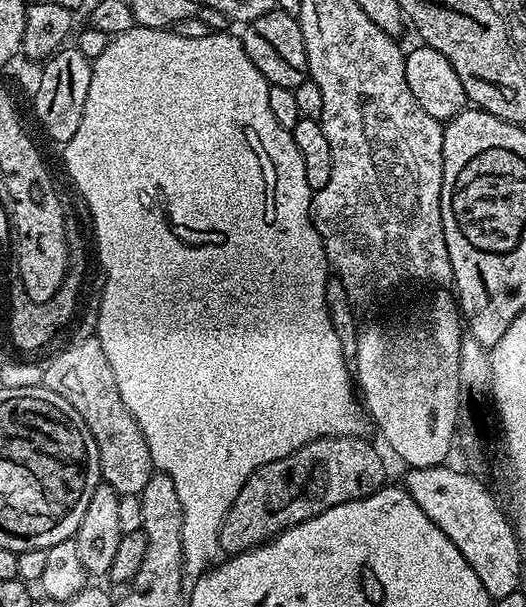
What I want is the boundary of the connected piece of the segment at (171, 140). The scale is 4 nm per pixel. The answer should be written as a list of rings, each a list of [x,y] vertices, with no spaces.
[[[136,25],[128,29],[128,33],[113,36],[107,48],[104,49],[104,53],[92,61],[92,85],[88,85],[88,101],[84,101],[84,117],[80,121],[80,129],[76,129],[76,137],[72,137],[72,141],[64,145],[66,171],[70,174],[71,181],[78,186],[78,191],[82,194],[87,209],[90,210],[90,219],[94,222],[94,239],[98,242],[98,259],[102,262],[103,269],[106,270],[106,288],[102,291],[102,304],[96,307],[96,315],[98,311],[96,338],[104,349],[104,357],[108,357],[108,365],[112,365],[112,373],[116,373],[116,385],[120,388],[120,397],[124,397],[124,405],[128,405],[132,417],[136,417],[136,425],[140,425],[140,433],[144,433],[144,441],[148,441],[148,453],[152,457],[155,468],[164,472],[168,477],[172,477],[172,485],[176,485],[176,493],[180,496],[180,509],[182,510],[182,574],[190,581],[197,581],[201,575],[205,575],[215,560],[219,558],[217,555],[220,555],[220,529],[228,517],[228,509],[232,509],[232,501],[236,501],[236,493],[240,493],[240,489],[248,481],[248,477],[256,473],[256,469],[272,461],[280,461],[280,457],[288,457],[317,439],[327,439],[333,435],[362,437],[367,434],[367,420],[356,398],[356,387],[352,382],[352,371],[348,366],[348,358],[344,349],[341,348],[340,339],[336,337],[336,332],[332,329],[328,305],[325,303],[325,289],[328,280],[326,250],[320,233],[314,227],[312,192],[304,177],[304,157],[300,157],[300,149],[296,149],[293,134],[285,131],[280,121],[276,121],[276,116],[272,114],[272,109],[268,105],[270,89],[271,86],[260,73],[260,69],[256,69],[248,53],[244,53],[242,40],[237,34],[211,33],[208,37],[197,39],[196,37],[180,37],[172,29],[161,31]]]

